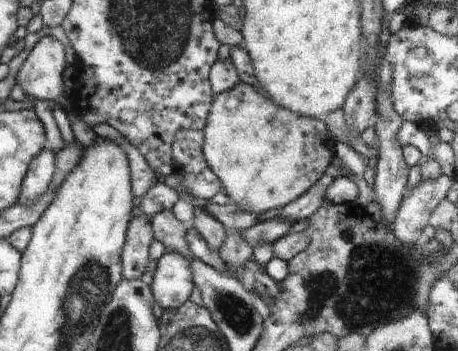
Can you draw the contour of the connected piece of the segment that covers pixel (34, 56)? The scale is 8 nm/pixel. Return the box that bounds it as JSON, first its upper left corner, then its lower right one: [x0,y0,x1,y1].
[16,36,66,105]

